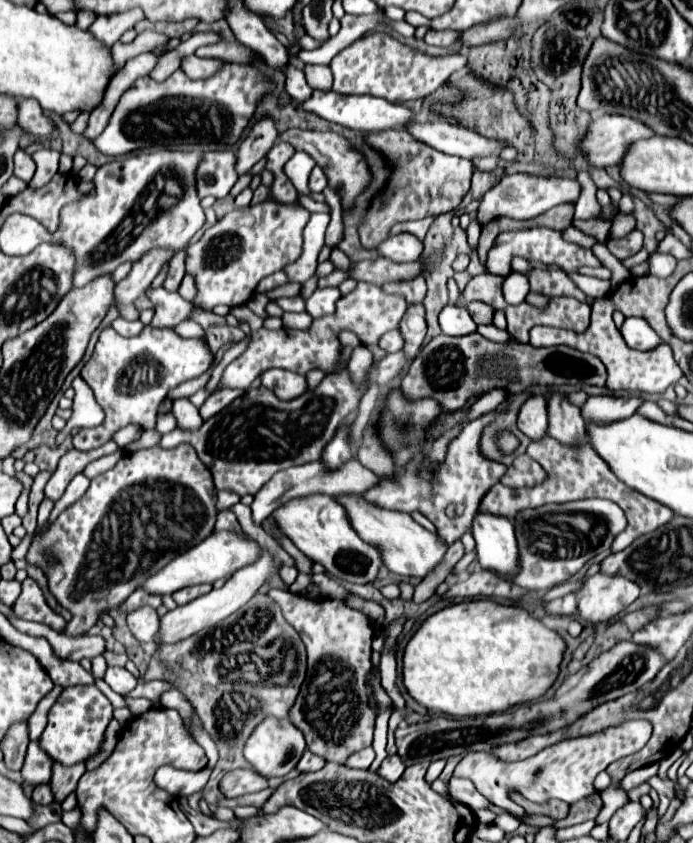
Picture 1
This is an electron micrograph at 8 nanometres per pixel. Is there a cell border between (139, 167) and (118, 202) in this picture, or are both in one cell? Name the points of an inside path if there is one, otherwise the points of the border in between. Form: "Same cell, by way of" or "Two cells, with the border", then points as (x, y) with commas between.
Same cell, by way of (131, 186)

